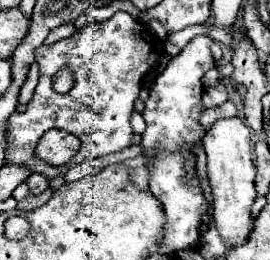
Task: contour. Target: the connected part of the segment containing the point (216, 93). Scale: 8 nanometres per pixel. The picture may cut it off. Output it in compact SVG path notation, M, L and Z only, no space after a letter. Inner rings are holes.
M219 78L217 86L206 88L202 95L202 104L206 109L222 105L228 100L229 96L223 83L223 79Z

